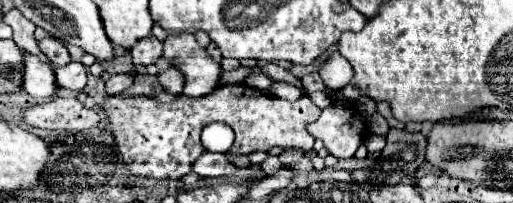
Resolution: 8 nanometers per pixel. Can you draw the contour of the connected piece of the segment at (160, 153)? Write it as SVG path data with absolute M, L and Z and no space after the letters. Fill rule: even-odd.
M221 85L211 95L191 99L179 95L173 103L161 103L151 97L107 97L101 107L111 123L111 135L115 147L123 157L123 163L131 175L143 175L153 179L181 179L191 171L191 165L203 155L201 131L209 123L225 123L235 131L235 143L229 149L233 155L249 155L253 151L269 151L271 147L301 149L309 153L313 149L313 137L307 125L321 115L321 109L309 99L285 101L269 97L249 85Z

